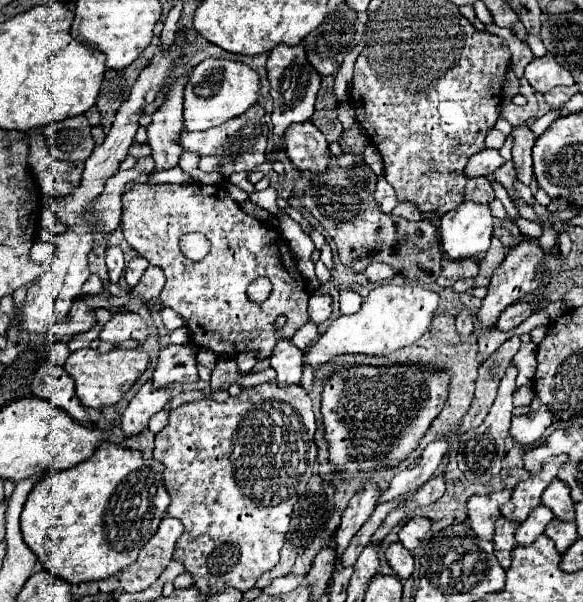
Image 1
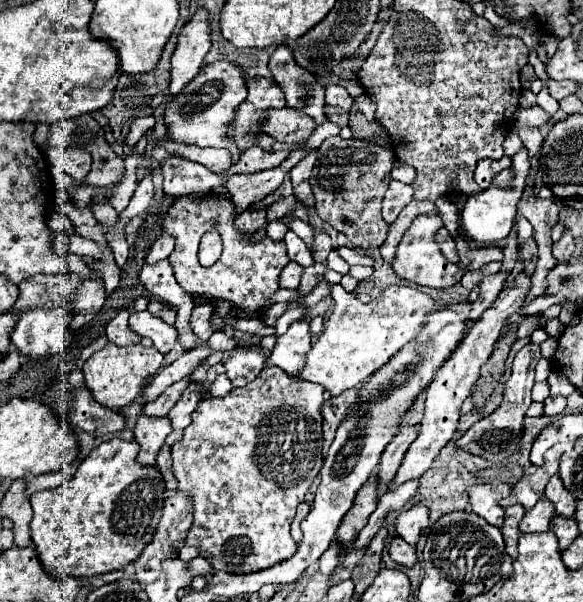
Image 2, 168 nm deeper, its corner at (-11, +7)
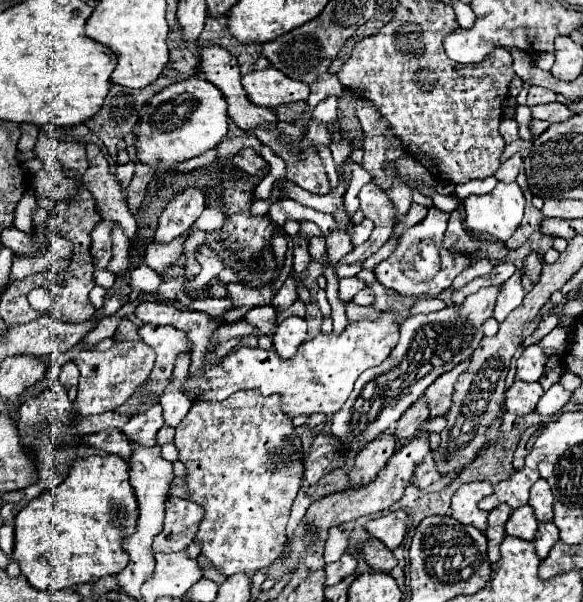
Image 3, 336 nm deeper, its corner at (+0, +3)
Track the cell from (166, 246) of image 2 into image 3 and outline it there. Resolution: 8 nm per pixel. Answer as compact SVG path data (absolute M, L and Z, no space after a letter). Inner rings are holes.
M188 187L180 191L162 211L160 223L156 229L156 243L168 243L182 233L186 233L192 223L200 217L200 213L206 209L204 193L198 187Z

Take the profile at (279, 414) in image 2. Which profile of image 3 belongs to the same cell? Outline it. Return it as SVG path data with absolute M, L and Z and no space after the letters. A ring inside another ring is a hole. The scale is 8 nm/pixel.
M238 391L222 403L194 403L182 423L176 427L174 445L178 447L180 461L188 471L190 501L204 507L204 521L196 541L202 543L202 553L226 577L238 571L256 573L282 557L286 543L286 523L296 493L302 487L302 445L294 433L292 419L280 413L280 397L260 397L260 393Z

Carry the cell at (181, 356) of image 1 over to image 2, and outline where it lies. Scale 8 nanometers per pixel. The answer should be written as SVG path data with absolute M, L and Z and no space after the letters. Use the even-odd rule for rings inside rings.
M183 377L181 381L173 383L171 387L167 387L155 401L151 403L145 403L143 407L143 413L151 415L151 417L161 417L161 415L167 415L169 409L173 407L173 403L181 397L181 393L189 387L189 377Z

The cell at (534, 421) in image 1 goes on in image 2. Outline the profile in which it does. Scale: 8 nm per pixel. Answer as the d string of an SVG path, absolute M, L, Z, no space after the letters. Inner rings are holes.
M547 397L545 399L545 413L543 415L559 415L565 411L565 405L567 405L567 399L563 397Z

